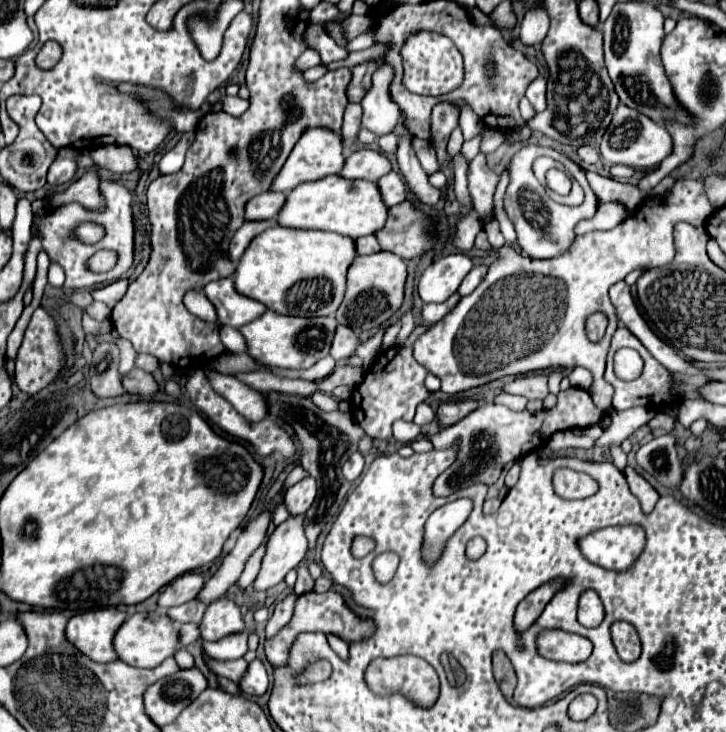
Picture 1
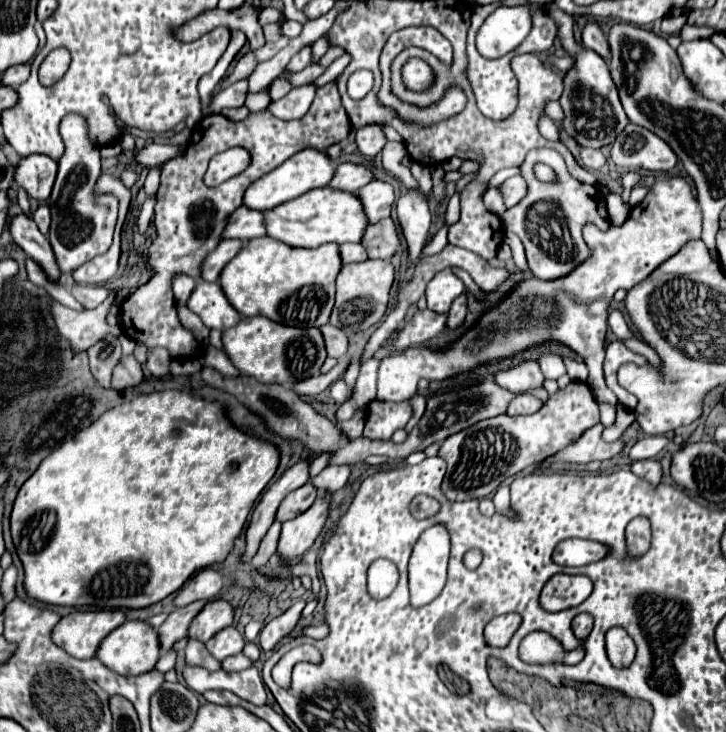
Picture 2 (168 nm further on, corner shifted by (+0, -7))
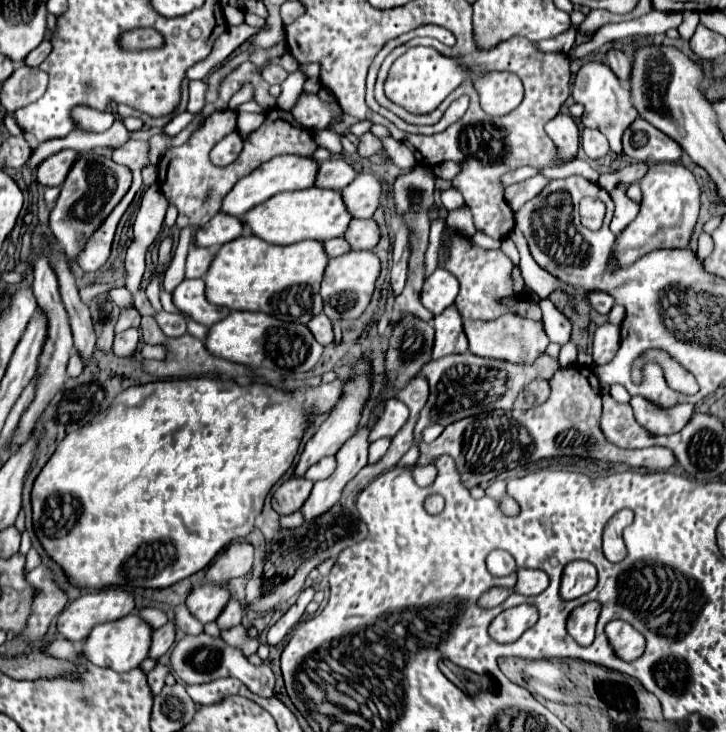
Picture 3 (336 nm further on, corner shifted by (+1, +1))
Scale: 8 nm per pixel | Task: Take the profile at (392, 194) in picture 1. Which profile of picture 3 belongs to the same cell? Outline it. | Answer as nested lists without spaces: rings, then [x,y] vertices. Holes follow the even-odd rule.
[[[371,173],[357,175],[353,183],[341,191],[347,209],[355,219],[373,217],[373,213],[381,205],[381,193],[381,181]]]

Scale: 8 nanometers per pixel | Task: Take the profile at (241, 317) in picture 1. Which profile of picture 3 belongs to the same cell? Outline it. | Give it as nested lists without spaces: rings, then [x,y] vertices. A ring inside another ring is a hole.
[[[185,279],[173,291],[173,303],[177,305],[179,311],[187,313],[193,321],[207,325],[207,327],[215,325],[217,321],[229,315],[229,309],[221,309],[219,305],[205,301],[205,281],[203,279]]]

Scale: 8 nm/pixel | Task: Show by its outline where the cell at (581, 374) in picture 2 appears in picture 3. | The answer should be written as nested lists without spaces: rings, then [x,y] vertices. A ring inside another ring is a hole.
[[[541,301],[539,307],[543,311],[543,323],[545,323],[545,333],[549,341],[565,345],[571,335],[571,323],[553,307],[551,301]]]

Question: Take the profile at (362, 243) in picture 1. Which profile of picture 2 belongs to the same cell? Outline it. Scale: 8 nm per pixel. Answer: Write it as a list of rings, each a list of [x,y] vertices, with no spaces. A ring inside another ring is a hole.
[[[344,243],[340,245],[340,257],[342,263],[358,263],[358,261],[366,261],[366,251],[362,249],[360,243]]]

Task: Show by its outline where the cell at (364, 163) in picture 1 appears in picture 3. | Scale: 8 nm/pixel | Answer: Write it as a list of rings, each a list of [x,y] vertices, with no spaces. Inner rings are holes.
[[[329,159],[325,163],[319,163],[319,175],[315,185],[325,189],[341,191],[345,189],[353,179],[357,177],[357,171],[343,159]]]

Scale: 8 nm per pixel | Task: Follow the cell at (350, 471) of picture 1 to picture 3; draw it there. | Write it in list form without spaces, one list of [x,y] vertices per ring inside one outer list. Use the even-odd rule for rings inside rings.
[[[331,455],[331,457],[323,457],[319,463],[315,463],[315,465],[305,473],[305,477],[311,479],[311,481],[327,479],[327,477],[335,471],[335,465],[337,465],[337,461],[335,461],[333,455]]]

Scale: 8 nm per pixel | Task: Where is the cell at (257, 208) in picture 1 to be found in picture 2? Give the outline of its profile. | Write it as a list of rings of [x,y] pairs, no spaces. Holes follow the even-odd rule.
[[[238,207],[234,211],[234,215],[230,217],[230,221],[226,223],[222,239],[248,241],[248,239],[264,237],[264,235],[266,235],[264,213],[262,211],[250,211],[246,207]]]

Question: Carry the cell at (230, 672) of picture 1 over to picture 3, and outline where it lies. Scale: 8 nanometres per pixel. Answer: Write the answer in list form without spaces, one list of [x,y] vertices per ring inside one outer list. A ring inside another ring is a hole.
[[[185,605],[175,607],[175,623],[177,623],[179,631],[183,631],[185,635],[197,635],[197,633],[203,633],[203,625],[187,611]]]

